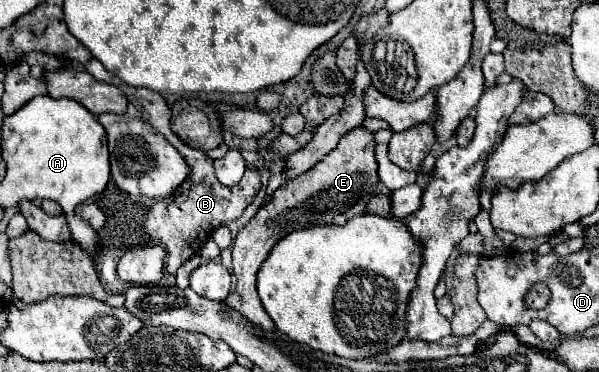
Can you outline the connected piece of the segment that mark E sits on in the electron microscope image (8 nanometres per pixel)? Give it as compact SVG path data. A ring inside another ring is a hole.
M357 127L351 133L347 133L329 155L325 155L313 169L309 169L309 173L303 173L301 177L295 177L293 181L281 185L273 193L271 201L261 205L255 217L249 223L245 223L245 227L237 233L233 241L233 273L237 277L237 287L233 293L229 293L225 303L237 309L251 323L261 325L261 329L275 329L255 289L257 271L261 263L267 259L273 245L291 231L331 223L335 215L345 213L361 197L373 193L377 181L379 177L377 177L373 133Z

